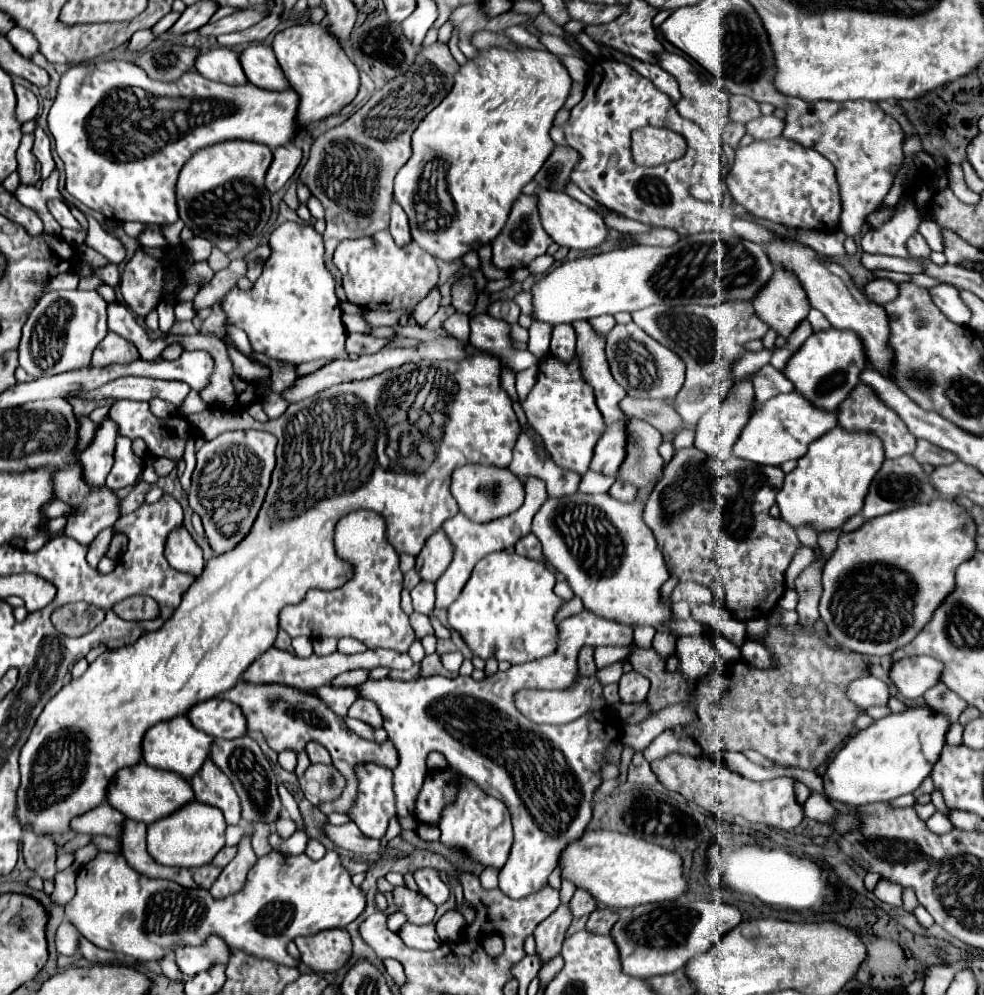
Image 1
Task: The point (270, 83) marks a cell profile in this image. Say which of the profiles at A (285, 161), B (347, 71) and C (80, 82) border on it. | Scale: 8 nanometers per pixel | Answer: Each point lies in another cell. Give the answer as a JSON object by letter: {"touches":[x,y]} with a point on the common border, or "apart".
{"A":"apart","B":{"touches":[280,65]},"C":{"touches":[267,89]}}

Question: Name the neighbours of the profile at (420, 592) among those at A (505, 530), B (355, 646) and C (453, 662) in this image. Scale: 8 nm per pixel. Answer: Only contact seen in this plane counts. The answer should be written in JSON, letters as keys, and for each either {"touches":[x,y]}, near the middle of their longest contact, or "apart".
{"A":{"touches":[435,595]},"B":"apart","C":"apart"}

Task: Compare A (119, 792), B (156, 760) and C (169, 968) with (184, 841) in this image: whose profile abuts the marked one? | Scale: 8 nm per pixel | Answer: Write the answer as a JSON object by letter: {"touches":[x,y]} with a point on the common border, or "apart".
{"A":{"touches":[170,813]},"B":"apart","C":"apart"}

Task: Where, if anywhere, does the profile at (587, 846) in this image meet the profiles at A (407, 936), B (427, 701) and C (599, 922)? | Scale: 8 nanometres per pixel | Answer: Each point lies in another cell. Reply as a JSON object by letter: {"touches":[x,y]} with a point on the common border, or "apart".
{"A":"apart","B":{"touches":[568,845]},"C":{"touches":[608,907]}}

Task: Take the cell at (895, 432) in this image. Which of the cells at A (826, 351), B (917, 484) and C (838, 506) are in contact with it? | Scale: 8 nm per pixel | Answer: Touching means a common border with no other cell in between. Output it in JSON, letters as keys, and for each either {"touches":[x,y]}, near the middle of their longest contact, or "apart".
{"A":{"touches":[847,396]},"B":{"touches":[899,456]},"C":{"touches":[866,431]}}

